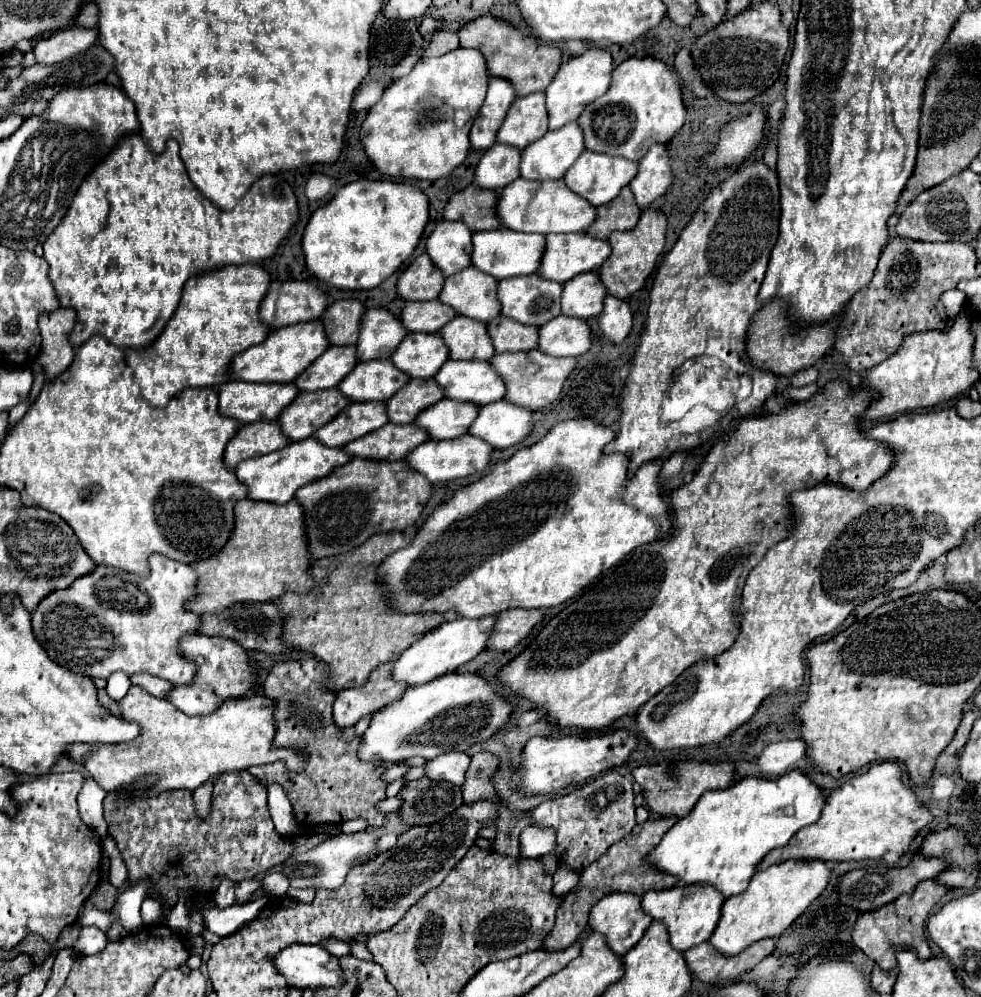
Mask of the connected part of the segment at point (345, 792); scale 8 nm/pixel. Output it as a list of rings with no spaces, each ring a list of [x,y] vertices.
[[[314,657],[304,659],[288,659],[280,661],[272,667],[264,681],[264,695],[268,699],[274,699],[274,717],[278,725],[278,733],[274,737],[276,747],[298,747],[308,755],[308,765],[302,773],[294,773],[285,767],[284,762],[277,761],[273,764],[259,767],[251,767],[249,773],[264,785],[279,784],[291,801],[294,816],[301,825],[308,828],[320,825],[320,823],[342,823],[348,819],[364,817],[372,827],[382,827],[386,821],[386,815],[376,809],[380,801],[386,799],[386,787],[388,783],[382,779],[386,773],[386,767],[382,767],[382,761],[362,761],[358,753],[360,737],[356,737],[354,727],[350,729],[338,729],[332,719],[332,703],[336,693],[326,687],[328,681],[328,665],[324,661],[318,661]]]

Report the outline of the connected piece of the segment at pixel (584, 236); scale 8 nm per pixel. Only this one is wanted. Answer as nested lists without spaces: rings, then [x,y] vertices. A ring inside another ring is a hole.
[[[588,233],[548,235],[540,273],[544,279],[566,283],[572,277],[596,271],[610,257],[610,243],[594,239]]]

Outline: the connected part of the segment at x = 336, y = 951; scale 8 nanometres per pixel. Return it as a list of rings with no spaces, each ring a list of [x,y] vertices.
[[[330,939],[328,943],[324,941],[324,943],[322,943],[322,947],[324,947],[324,949],[330,949],[330,953],[332,953],[332,955],[336,955],[336,957],[351,955],[348,943],[342,943],[342,941],[336,941],[336,939],[334,939],[334,941]]]

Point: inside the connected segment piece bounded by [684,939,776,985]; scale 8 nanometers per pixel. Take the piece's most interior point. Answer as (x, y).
(710, 967)

